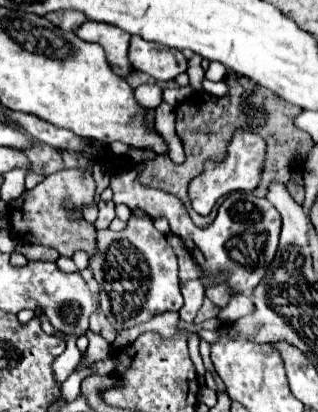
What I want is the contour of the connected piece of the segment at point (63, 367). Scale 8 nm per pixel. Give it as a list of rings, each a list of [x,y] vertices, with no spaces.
[[[70,336],[68,342],[66,342],[64,354],[58,356],[54,360],[54,366],[52,366],[52,372],[54,372],[56,382],[60,384],[64,376],[70,376],[70,372],[76,368],[78,362],[80,362],[80,354],[78,354],[78,348],[76,348],[76,336]]]

